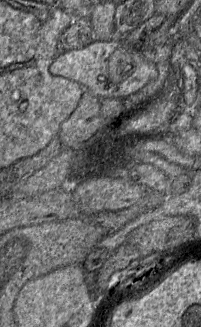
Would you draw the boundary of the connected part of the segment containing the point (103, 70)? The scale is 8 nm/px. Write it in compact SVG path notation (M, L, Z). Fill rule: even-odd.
M122 39L93 40L88 45L56 56L49 67L53 76L61 76L79 83L99 99L125 99L158 76L156 64L145 59L139 51L127 47Z

